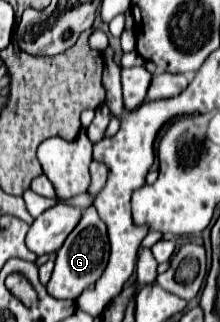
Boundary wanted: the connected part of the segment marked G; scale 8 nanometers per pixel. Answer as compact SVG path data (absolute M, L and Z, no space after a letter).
M88 207L82 215L82 221L76 225L76 229L68 235L64 245L58 251L56 265L52 271L52 277L46 285L48 295L56 299L78 299L92 283L100 279L100 275L106 269L110 257L110 245L108 245L108 229L104 221L100 221L100 215L94 207Z

